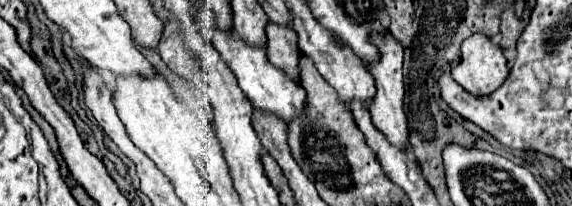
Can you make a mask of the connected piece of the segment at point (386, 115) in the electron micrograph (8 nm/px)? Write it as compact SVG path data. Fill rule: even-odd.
M386 34L386 38L378 40L380 48L380 62L370 66L370 72L376 80L376 96L370 104L370 116L374 126L386 134L388 142L392 146L402 146L402 150L408 150L408 118L404 112L404 76L402 76L402 46L394 40L394 36Z

